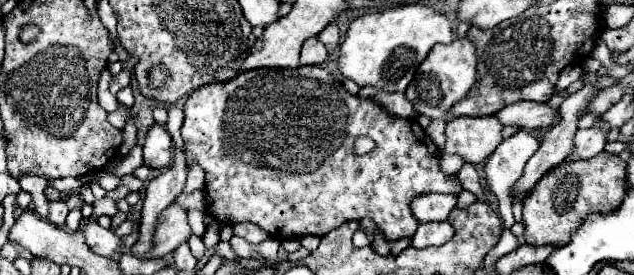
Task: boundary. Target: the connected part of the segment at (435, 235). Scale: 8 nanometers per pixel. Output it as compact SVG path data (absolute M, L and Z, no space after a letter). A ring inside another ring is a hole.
M427 222L421 224L411 240L413 248L427 248L427 246L441 246L453 238L453 226L449 222Z

